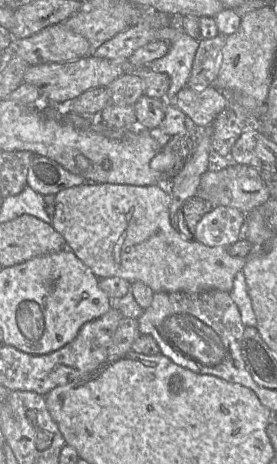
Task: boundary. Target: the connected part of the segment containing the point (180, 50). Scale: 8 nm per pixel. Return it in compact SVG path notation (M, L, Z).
M181 31L170 42L167 54L148 65L153 71L166 73L170 77L170 87L164 98L166 102L174 102L177 93L187 86L198 47L198 39Z

